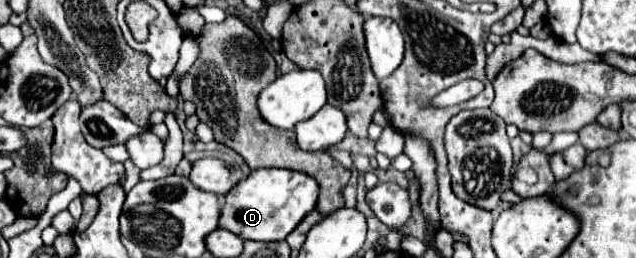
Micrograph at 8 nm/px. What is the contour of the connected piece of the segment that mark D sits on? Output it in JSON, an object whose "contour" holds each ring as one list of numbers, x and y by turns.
{"contour":[[259,168,225,196,219,226,231,230,243,240,281,242,311,210,315,210,317,198,319,186,313,176,287,168]]}

